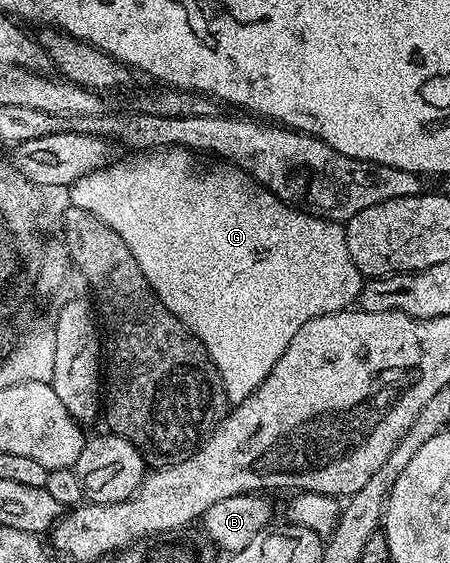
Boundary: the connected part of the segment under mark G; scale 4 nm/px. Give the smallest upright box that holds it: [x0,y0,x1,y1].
[69,147,365,405]

